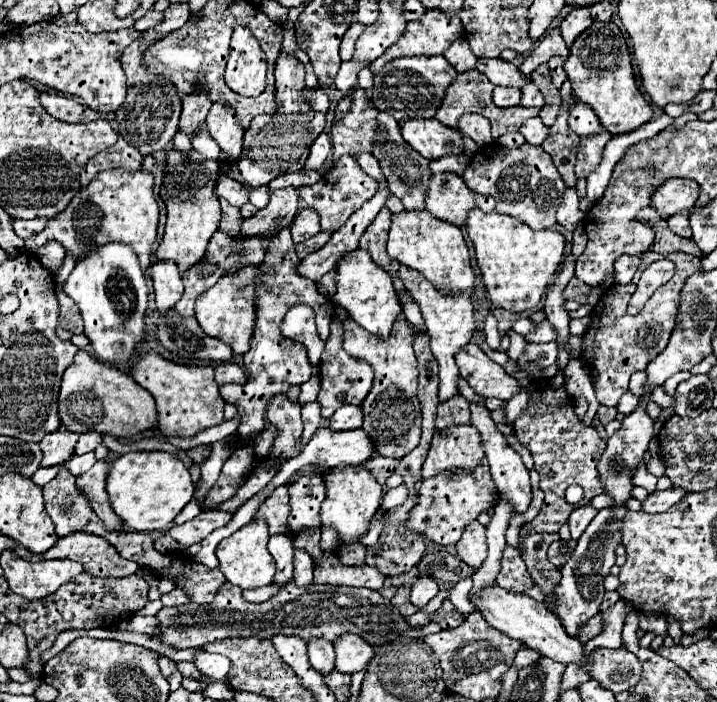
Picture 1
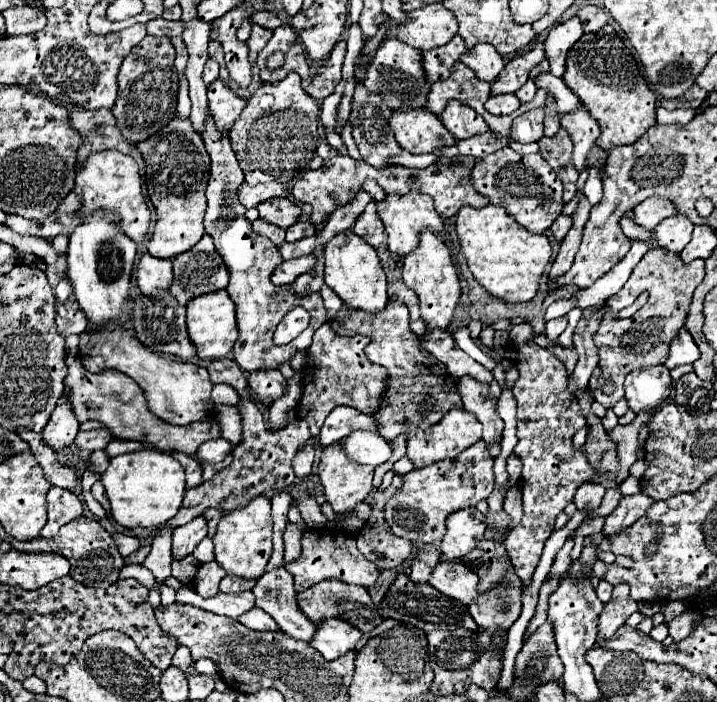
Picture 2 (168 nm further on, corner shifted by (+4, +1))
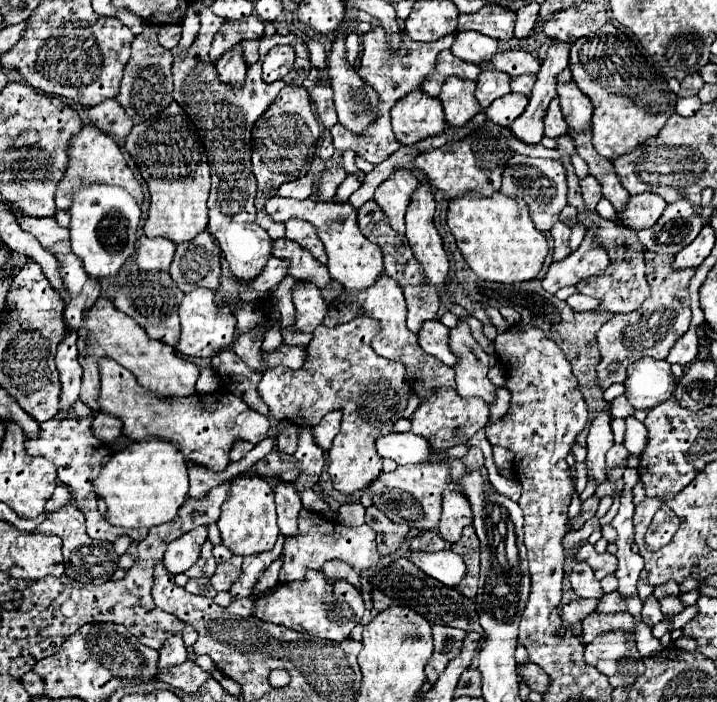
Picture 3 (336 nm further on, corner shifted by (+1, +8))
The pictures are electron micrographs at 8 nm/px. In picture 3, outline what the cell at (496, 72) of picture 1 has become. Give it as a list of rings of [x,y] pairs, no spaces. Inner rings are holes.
[[[463,31],[463,33],[457,33],[451,53],[467,63],[481,65],[483,61],[491,61],[495,57],[497,41],[477,31]]]

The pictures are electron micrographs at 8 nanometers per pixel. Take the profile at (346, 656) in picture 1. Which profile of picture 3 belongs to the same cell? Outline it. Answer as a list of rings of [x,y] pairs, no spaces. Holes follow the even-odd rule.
[[[307,573],[303,581],[279,583],[279,589],[275,589],[271,597],[257,599],[253,615],[289,629],[305,629],[319,639],[343,641],[363,617],[363,599],[353,585],[347,585],[347,581],[337,581],[335,585],[331,585],[323,577],[323,573]]]

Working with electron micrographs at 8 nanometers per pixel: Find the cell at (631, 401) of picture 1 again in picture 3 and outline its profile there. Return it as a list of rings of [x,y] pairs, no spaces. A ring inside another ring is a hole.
[[[621,395],[621,397],[617,397],[617,399],[613,399],[611,401],[611,417],[629,417],[629,415],[633,415],[633,411],[635,409],[631,409],[631,405],[629,405],[629,401],[627,401],[627,397],[625,395]]]

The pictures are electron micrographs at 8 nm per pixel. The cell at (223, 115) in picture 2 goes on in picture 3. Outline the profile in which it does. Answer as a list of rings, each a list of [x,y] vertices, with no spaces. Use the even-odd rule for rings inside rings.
[[[233,45],[233,49],[223,53],[223,57],[215,63],[215,67],[219,73],[219,81],[223,85],[229,85],[233,89],[243,87],[247,65],[243,61],[243,53],[239,53],[239,45]]]

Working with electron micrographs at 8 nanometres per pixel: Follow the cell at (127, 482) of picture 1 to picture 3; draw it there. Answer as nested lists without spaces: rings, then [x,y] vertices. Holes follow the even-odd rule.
[[[149,439],[117,451],[95,481],[95,493],[107,503],[107,521],[117,527],[155,527],[171,521],[187,499],[189,477],[183,453],[173,443]]]

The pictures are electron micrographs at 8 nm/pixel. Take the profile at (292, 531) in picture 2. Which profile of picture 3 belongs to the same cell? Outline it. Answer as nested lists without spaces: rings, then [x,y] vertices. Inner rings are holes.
[[[275,483],[275,505],[277,505],[277,525],[281,535],[293,537],[297,533],[299,513],[303,509],[299,495],[291,483]]]

